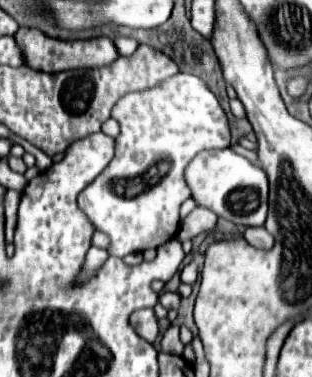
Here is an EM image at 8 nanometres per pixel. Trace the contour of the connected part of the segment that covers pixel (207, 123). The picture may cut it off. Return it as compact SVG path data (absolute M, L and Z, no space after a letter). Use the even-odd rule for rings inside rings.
M175 74L171 80L147 90L123 96L111 114L119 126L121 134L115 138L115 158L111 164L79 194L79 208L93 222L93 226L109 236L109 256L127 256L133 252L143 252L147 248L157 248L167 240L175 238L179 230L179 206L187 200L189 186L185 184L185 168L203 150L229 146L229 126L223 108L219 106L213 92L205 82L193 74Z

